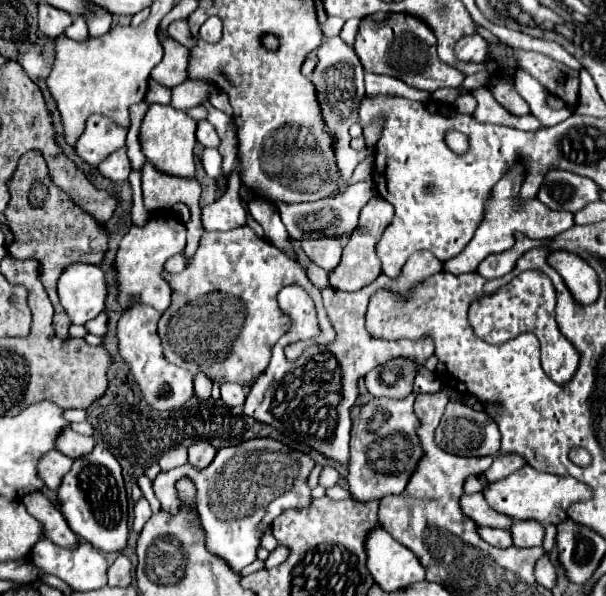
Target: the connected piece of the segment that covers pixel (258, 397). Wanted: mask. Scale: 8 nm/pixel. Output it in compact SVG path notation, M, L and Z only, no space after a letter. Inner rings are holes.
M416 252L408 258L402 276L398 280L392 280L382 274L378 280L364 286L360 292L340 292L334 288L322 290L321 297L326 314L336 330L334 342L330 344L330 348L324 350L308 348L296 360L286 360L284 348L280 348L280 342L276 342L272 348L272 358L268 368L256 378L256 382L248 390L248 396L244 400L244 412L260 422L276 426L286 436L296 436L298 440L304 440L310 448L346 466L348 440L352 428L350 408L354 406L360 394L358 392L360 376L366 376L372 368L396 356L412 358L420 366L434 352L434 344L428 336L418 342L376 340L368 336L364 328L364 314L368 300L378 290L392 290L400 296L408 296L408 292L420 280L426 280L436 272L442 272L442 262L436 256L432 256L432 252Z

